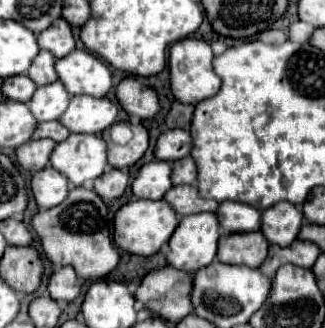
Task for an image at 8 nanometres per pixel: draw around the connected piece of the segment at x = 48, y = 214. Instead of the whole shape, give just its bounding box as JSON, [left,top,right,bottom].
[31,187,119,279]

